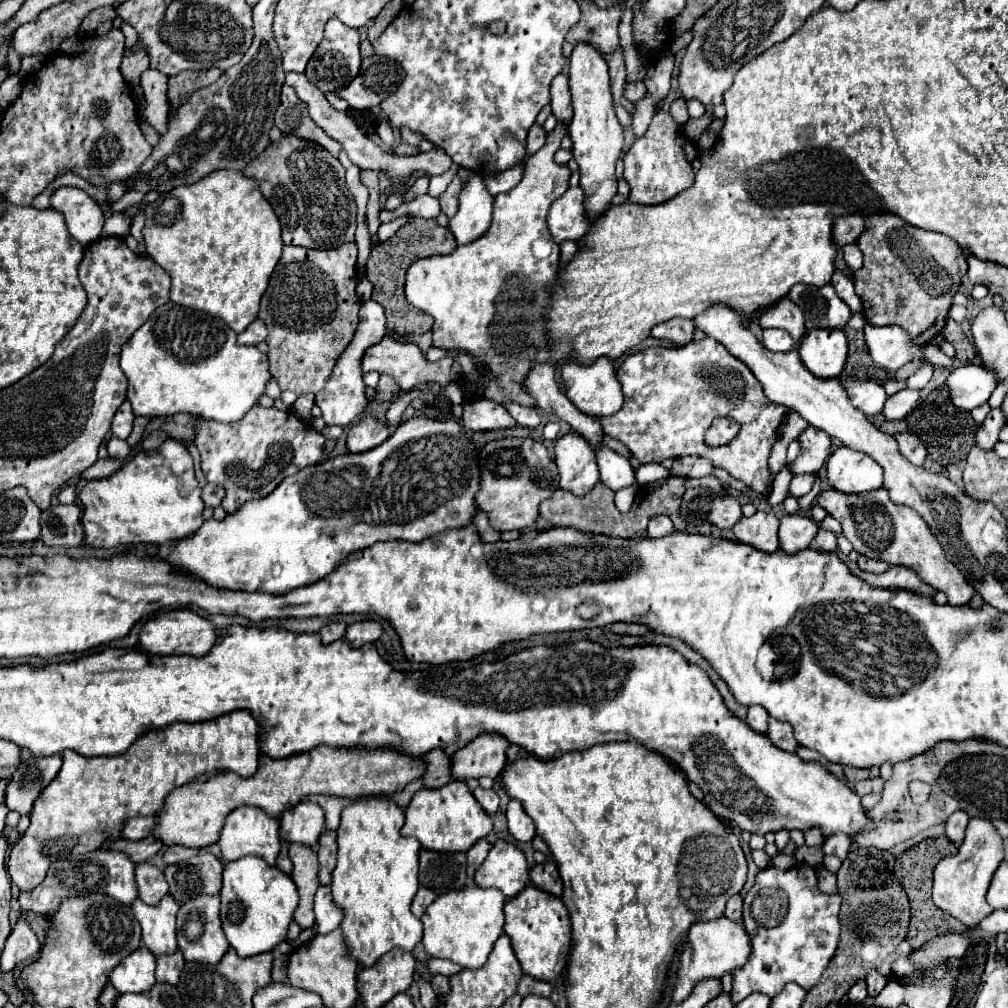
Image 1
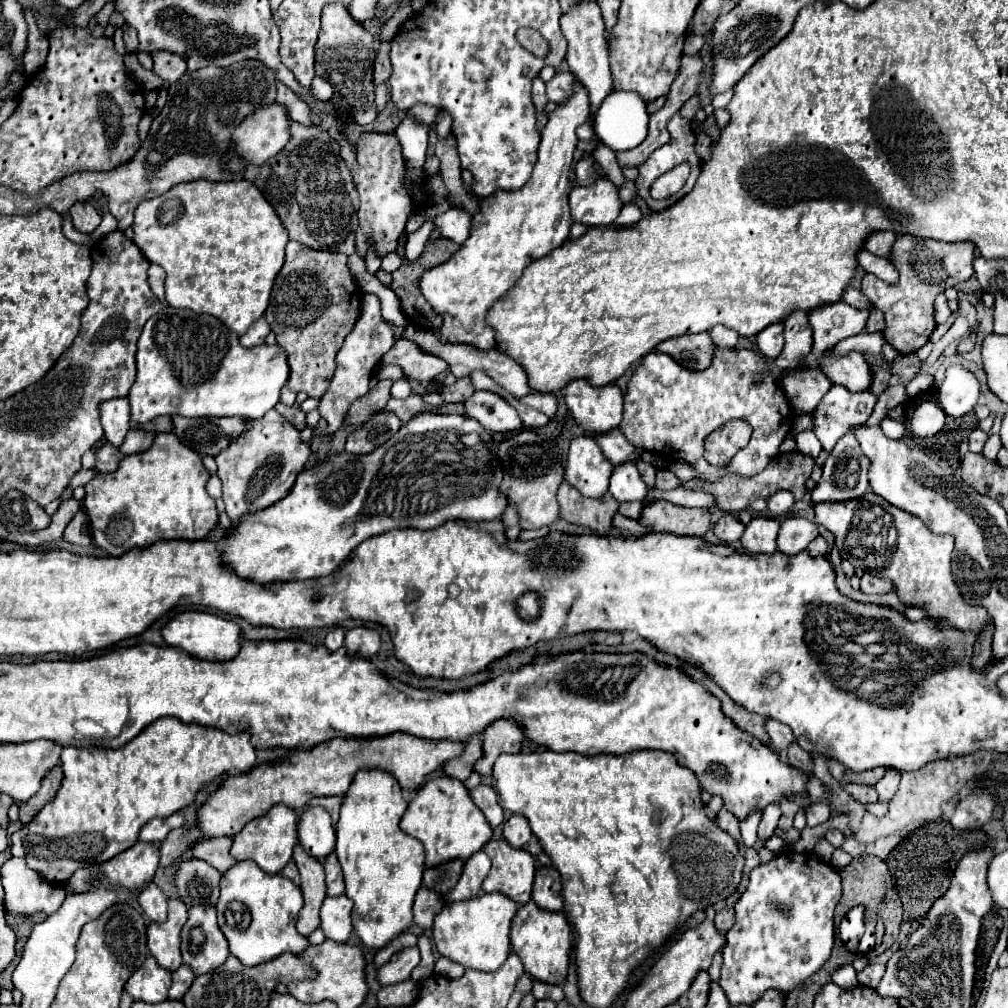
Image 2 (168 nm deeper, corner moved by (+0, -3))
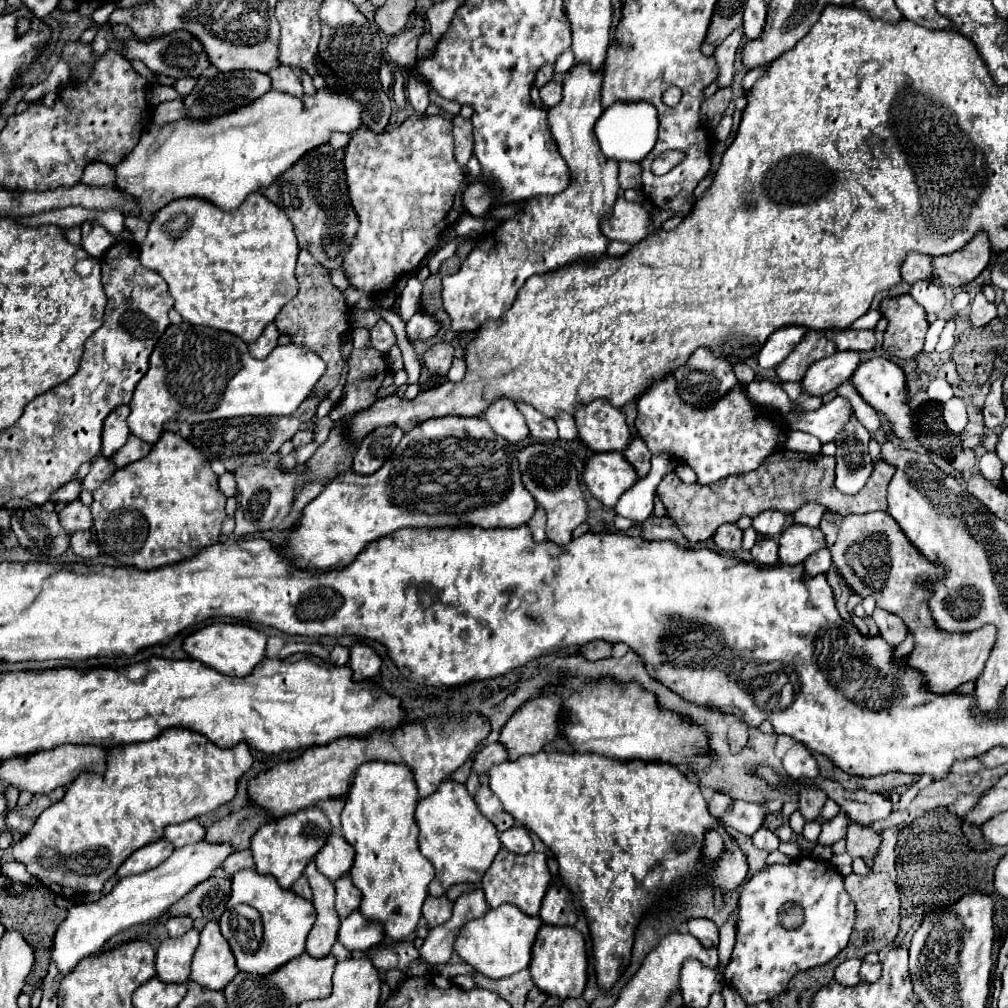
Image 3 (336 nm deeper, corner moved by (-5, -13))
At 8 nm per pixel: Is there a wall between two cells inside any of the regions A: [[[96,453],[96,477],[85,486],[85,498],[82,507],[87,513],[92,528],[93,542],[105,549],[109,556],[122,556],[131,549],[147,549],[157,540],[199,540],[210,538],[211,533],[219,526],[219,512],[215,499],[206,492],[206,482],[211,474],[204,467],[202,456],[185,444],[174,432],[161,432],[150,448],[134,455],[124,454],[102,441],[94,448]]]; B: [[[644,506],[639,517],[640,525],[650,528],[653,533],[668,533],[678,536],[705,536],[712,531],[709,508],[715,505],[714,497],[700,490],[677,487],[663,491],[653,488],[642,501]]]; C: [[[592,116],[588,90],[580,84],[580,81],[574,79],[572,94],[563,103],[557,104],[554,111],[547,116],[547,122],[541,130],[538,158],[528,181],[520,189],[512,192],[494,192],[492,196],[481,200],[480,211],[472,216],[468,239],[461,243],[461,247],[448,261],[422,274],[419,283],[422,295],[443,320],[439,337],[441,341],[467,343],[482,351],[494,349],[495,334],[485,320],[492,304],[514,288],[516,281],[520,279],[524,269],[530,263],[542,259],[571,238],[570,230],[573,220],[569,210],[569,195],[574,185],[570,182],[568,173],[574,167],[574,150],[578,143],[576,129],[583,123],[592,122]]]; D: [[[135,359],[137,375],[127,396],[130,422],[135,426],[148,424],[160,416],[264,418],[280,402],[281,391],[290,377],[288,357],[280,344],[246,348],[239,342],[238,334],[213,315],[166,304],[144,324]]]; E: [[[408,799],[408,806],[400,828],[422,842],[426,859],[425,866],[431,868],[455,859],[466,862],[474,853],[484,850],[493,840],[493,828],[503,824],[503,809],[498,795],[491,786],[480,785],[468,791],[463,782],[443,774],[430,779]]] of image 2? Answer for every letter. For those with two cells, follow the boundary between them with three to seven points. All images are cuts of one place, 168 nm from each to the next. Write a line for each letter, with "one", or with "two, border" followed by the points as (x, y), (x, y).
A: two, border (124, 456), (112, 472), (97, 474)
B: two, border (644, 506), (655, 500), (663, 499), (676, 505), (706, 507), (708, 509)
C: one
D: one
E: two, border (469, 792), (469, 797), (492, 828)

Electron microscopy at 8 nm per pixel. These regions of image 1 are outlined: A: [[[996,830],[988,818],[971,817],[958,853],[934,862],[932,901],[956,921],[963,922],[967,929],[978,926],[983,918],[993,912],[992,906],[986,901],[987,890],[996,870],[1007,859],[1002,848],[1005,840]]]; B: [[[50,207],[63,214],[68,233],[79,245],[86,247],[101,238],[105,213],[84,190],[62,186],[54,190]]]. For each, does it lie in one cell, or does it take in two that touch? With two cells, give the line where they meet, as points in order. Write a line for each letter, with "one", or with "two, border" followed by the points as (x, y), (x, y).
A: one
B: one

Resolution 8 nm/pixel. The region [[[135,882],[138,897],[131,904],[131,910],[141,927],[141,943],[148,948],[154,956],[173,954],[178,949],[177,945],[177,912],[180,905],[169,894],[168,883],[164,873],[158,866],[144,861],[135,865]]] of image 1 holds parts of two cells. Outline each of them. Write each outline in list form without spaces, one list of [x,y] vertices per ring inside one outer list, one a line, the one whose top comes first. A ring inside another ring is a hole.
[[[144,861],[135,865],[135,882],[138,897],[149,905],[156,905],[165,894],[169,893],[164,873],[158,866]]]
[[[167,893],[156,905],[145,904],[136,898],[131,910],[141,927],[141,943],[154,956],[173,954],[177,945],[177,912],[180,905]]]

